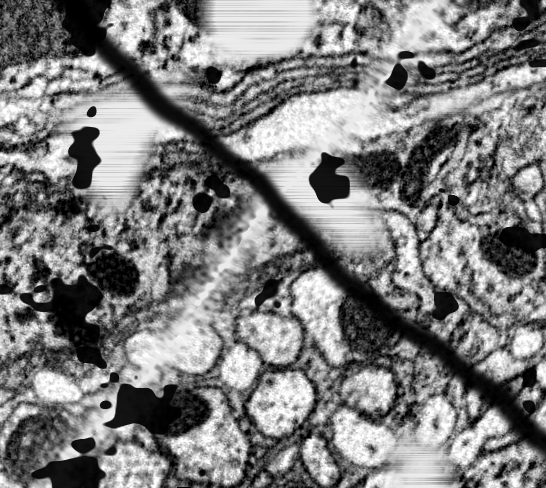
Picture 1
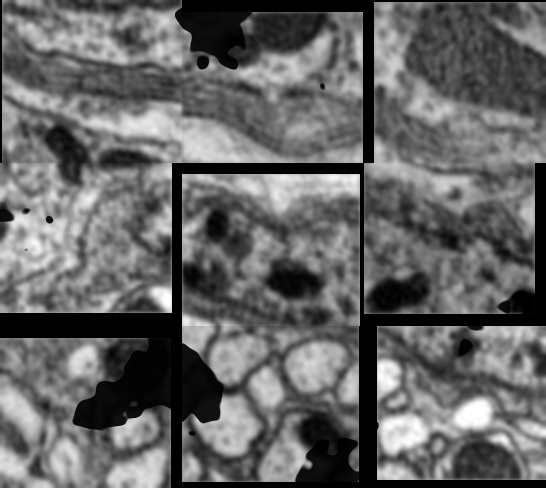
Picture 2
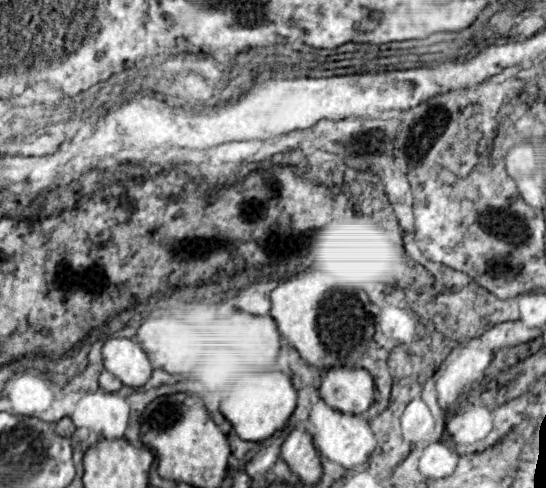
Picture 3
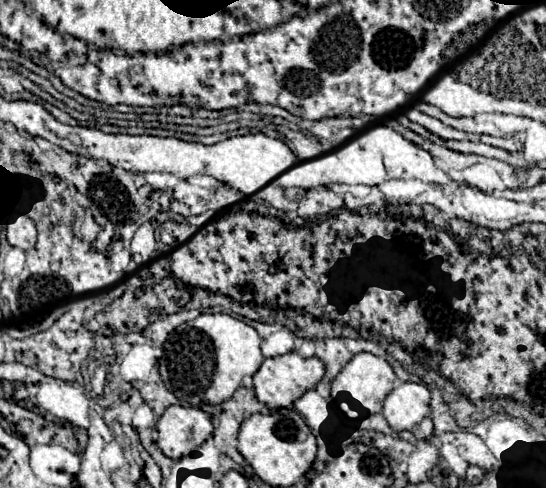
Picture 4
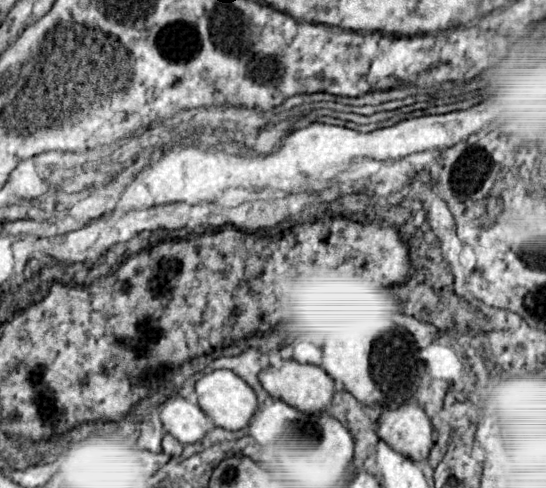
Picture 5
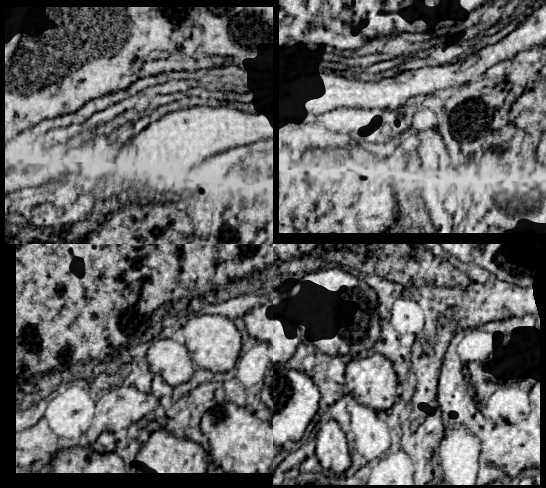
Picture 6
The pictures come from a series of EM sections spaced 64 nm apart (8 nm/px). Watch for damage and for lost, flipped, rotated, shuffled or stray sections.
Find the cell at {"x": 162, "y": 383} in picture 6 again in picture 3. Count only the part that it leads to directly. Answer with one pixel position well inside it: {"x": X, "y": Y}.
{"x": 106, "y": 382}

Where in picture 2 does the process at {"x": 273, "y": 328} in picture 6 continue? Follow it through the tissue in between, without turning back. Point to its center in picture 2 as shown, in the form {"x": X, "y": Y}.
{"x": 230, "y": 360}

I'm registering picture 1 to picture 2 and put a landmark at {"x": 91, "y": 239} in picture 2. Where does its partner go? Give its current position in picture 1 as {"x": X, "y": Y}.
{"x": 386, "y": 257}

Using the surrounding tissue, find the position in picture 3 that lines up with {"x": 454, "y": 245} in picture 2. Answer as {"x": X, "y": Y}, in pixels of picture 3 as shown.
{"x": 28, "y": 230}

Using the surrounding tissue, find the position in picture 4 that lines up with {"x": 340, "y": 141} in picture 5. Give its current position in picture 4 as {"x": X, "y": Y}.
{"x": 235, "y": 151}

